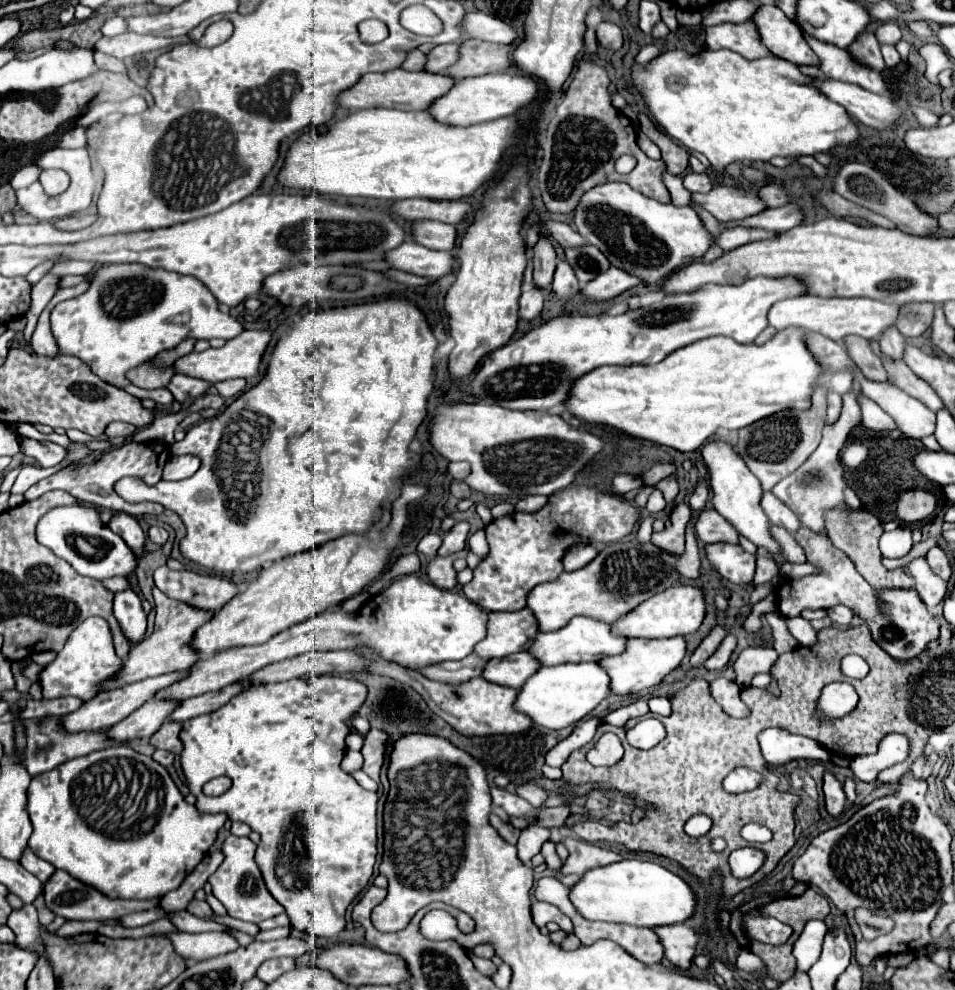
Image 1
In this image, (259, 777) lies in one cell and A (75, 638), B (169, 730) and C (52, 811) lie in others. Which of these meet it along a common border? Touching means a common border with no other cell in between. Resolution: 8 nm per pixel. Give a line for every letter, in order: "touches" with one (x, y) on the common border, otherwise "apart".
A: apart
B: touches (180, 739)
C: touches (210, 813)

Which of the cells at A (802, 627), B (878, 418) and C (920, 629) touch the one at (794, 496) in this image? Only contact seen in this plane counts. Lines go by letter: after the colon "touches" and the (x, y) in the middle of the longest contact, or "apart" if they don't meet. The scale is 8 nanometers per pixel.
A: apart
B: touches (859, 407)
C: touches (812, 530)

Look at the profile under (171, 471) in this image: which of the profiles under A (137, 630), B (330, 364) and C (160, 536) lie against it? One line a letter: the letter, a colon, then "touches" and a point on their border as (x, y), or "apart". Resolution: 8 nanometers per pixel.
A: apart
B: touches (190, 475)
C: apart

